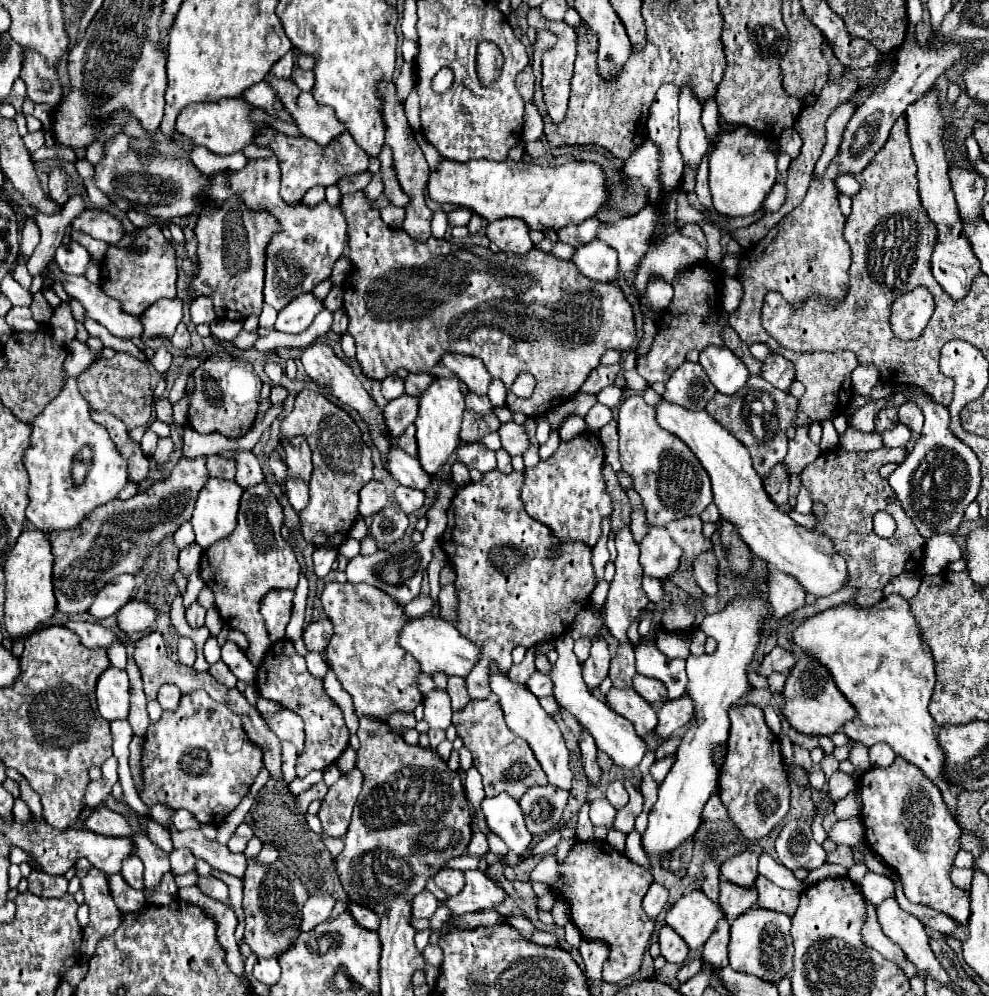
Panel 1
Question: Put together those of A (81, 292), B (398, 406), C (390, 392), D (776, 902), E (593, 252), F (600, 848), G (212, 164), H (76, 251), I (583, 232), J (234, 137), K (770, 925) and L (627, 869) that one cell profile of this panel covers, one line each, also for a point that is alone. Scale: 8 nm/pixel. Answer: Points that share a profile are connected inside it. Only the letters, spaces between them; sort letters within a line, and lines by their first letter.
A
B
C
D
E
F L
G
H
I
J
K

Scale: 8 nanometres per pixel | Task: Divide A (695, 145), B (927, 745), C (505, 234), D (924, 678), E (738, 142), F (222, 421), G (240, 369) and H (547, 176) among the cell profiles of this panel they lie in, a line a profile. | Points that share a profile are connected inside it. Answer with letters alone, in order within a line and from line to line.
A
B D
C
E
F G
H

